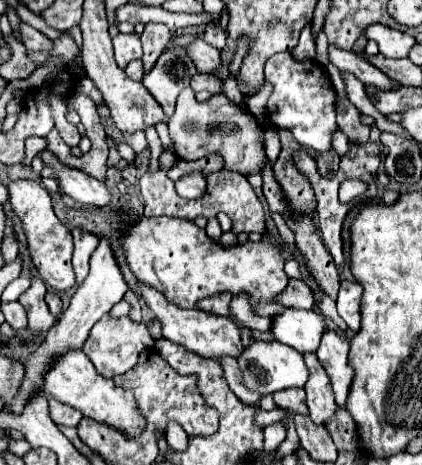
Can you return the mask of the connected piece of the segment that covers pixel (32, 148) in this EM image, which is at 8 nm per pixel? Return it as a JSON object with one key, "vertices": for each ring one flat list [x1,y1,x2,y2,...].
{"vertices":[[33,136,33,138,27,138,27,142,25,142,25,158,23,158,23,166,25,168,31,168,31,162,33,162,33,158,35,156,39,156,39,152,45,148,45,138,37,138,37,136]]}

